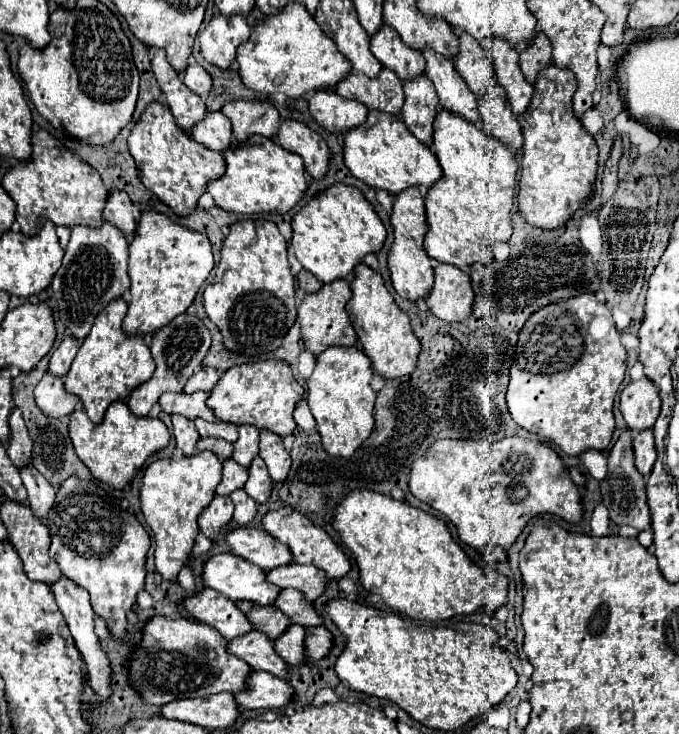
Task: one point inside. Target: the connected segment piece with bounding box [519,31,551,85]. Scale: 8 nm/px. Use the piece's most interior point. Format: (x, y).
(533, 58)

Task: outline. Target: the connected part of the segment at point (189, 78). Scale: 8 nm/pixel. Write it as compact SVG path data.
M191 57L191 61L189 61L189 67L185 69L185 73L183 73L183 83L193 91L193 93L197 93L199 97L207 97L209 95L209 91L211 91L211 77L209 77L209 73Z

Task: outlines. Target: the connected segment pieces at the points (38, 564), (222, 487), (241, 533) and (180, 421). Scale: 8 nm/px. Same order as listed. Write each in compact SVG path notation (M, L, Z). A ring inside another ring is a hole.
M3 501L1 505L1 519L7 527L7 535L9 535L9 543L17 549L23 565L25 565L25 575L31 579L31 581L41 581L41 583L55 583L63 577L63 573L59 571L57 563L49 557L49 543L51 543L51 537L49 537L49 529L39 523L37 517L33 517L31 509L27 505L21 505L17 501Z
M225 459L223 461L223 481L219 483L219 487L217 487L215 493L217 495L229 495L235 489L243 487L245 481L247 481L247 477L249 477L249 473L247 473L245 467L237 465L233 459Z
M237 527L227 535L227 543L231 545L231 551L255 565L259 565L265 571L271 571L281 565L293 563L291 551L287 545L271 537L265 529L257 527Z
M175 415L173 417L173 435L175 435L177 447L183 451L183 455L189 457L195 453L195 443L199 441L199 433L197 433L193 421L189 421L181 415Z

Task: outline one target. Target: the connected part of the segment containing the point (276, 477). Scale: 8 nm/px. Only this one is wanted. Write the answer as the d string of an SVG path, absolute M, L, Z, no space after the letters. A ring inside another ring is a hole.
M261 431L261 441L259 441L259 457L263 457L273 483L283 483L289 475L289 467L291 467L291 457L283 447L283 439L279 439L279 435L269 433L269 431Z

